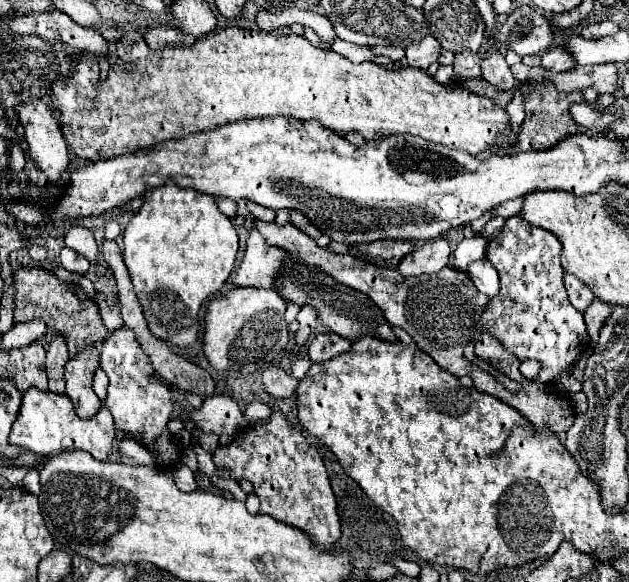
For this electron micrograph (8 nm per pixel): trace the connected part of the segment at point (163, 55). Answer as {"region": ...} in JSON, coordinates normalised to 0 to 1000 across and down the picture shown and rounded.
{"region":[[[378,46],[318,64],[305,81],[267,77],[251,88],[242,88],[219,53],[200,57],[188,74],[188,101],[165,139],[159,139],[153,105],[124,101],[118,119],[105,108],[83,143],[79,174],[95,194],[105,246],[124,270],[143,277],[238,256],[254,242],[289,239],[302,229],[334,225],[382,204],[445,194],[471,204],[506,201],[515,218],[544,235],[566,222],[585,242],[626,229],[652,229],[709,253],[725,249],[744,263],[782,256],[789,266],[804,266],[804,259],[824,246],[820,229],[808,225],[808,194],[782,170],[763,167],[741,149],[700,146],[677,122],[658,115],[614,122],[588,105],[566,112],[531,88],[493,77],[480,60],[436,60],[420,53],[385,53]]]}

